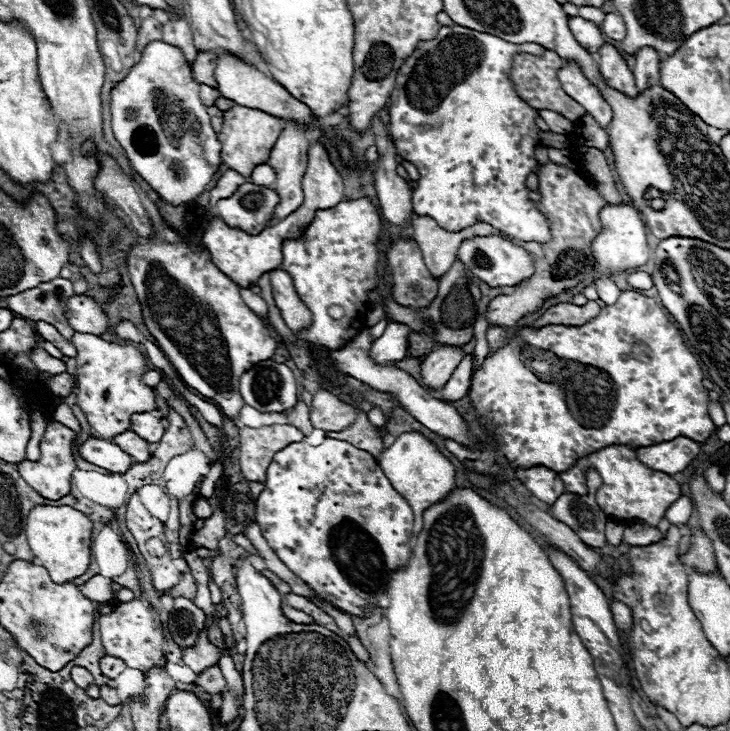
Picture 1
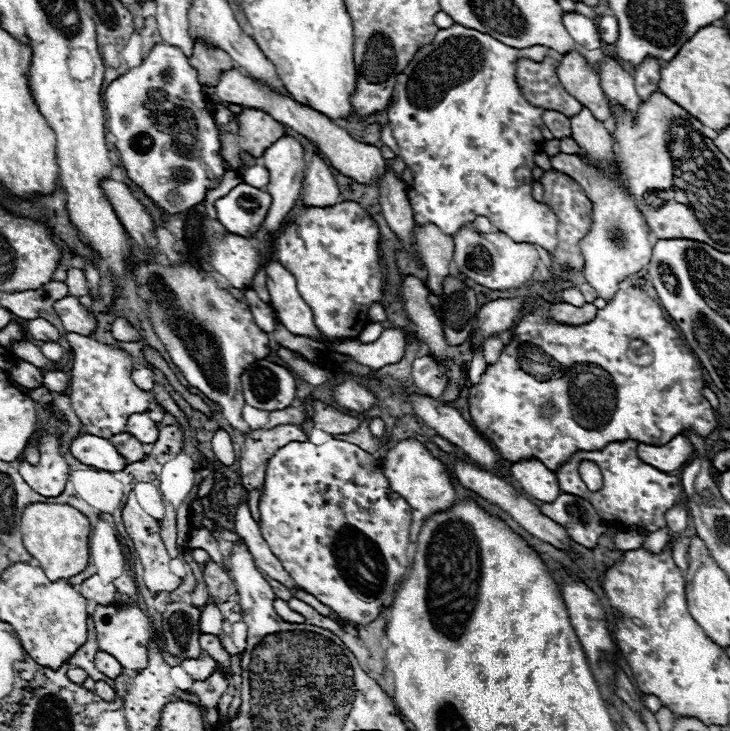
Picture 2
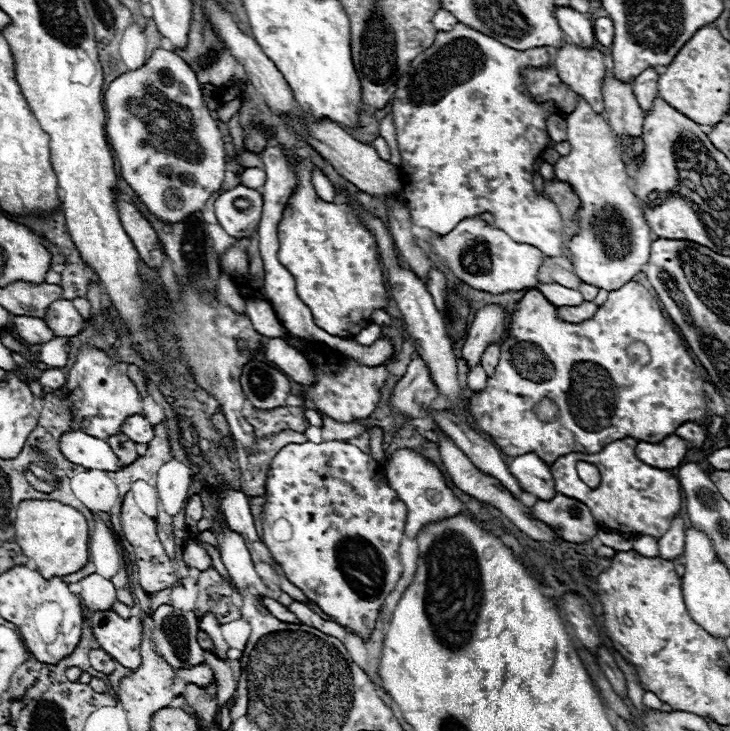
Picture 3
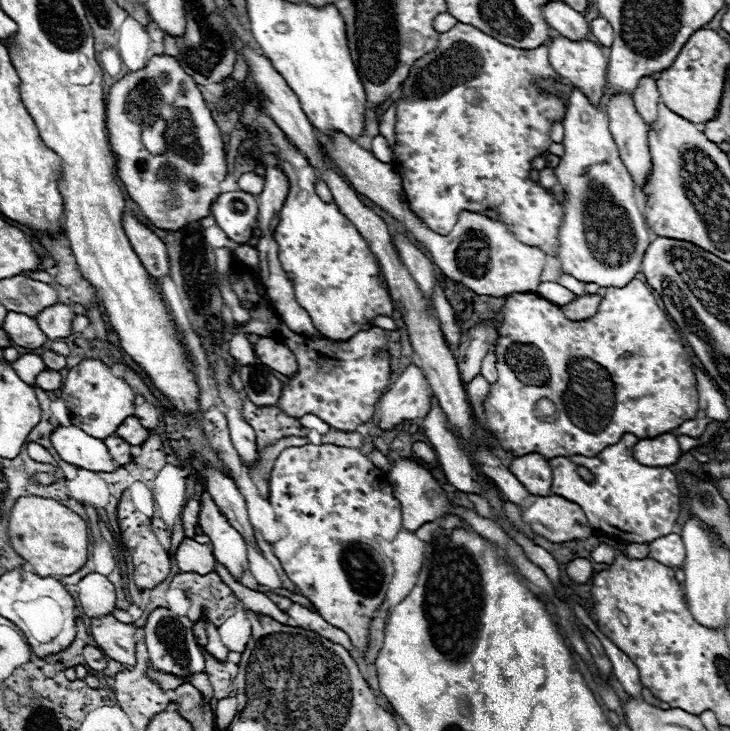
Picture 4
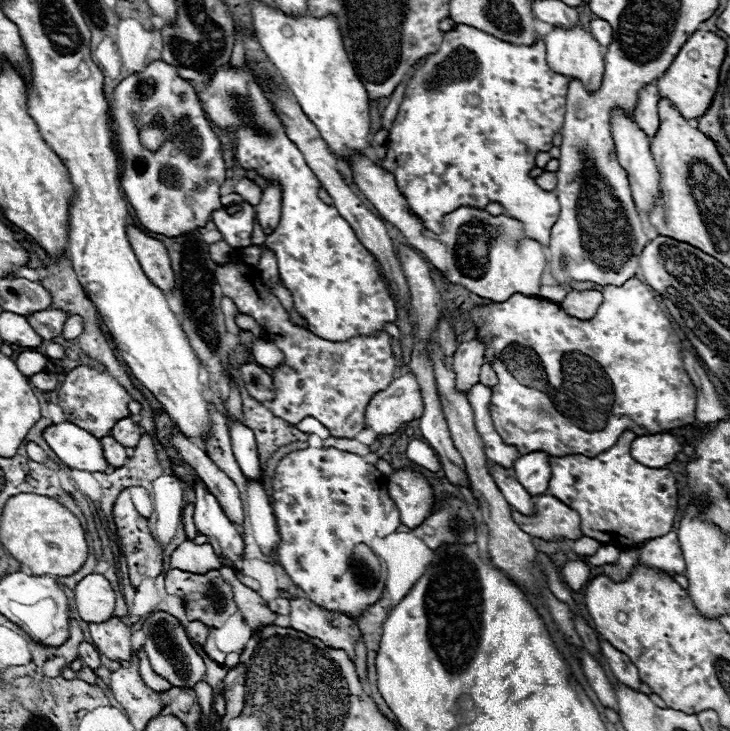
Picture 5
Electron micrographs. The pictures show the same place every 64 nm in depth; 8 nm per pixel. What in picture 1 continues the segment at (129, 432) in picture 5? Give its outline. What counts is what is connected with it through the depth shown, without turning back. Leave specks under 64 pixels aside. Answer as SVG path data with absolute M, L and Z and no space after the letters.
M144 412L144 414L136 414L132 416L132 432L136 432L142 440L148 440L150 444L158 442L164 434L164 424L160 418L154 418L152 414Z

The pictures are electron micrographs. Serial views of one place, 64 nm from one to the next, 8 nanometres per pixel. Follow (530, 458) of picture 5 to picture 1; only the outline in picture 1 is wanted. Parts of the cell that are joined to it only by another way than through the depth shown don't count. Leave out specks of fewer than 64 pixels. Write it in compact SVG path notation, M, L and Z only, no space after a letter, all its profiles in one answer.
M532 466L532 468L516 468L514 476L526 486L526 490L536 496L538 500L552 506L558 496L562 496L564 484L560 476L554 470L548 470L544 466Z

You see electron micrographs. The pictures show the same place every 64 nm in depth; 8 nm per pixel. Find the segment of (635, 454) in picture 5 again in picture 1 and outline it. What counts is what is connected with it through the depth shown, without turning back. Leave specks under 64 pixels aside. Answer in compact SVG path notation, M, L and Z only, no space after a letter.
M678 436L670 442L662 442L654 446L642 446L636 450L638 460L642 464L670 476L676 472L682 472L698 456L698 452L700 452L700 446L686 436Z

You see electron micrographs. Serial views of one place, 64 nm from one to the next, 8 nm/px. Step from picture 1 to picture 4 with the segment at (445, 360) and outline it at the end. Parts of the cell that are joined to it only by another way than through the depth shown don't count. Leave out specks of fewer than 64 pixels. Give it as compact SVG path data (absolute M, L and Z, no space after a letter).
M410 364L396 382L390 384L374 406L374 424L380 430L394 430L402 420L424 418L430 410L430 384L422 370Z

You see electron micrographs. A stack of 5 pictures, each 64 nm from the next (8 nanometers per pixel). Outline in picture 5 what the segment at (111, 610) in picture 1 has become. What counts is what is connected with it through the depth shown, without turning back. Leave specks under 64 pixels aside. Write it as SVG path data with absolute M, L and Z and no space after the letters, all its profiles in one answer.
M110 618L100 624L88 624L88 632L92 638L94 648L116 662L130 662L132 658L132 646L130 646L130 636L132 630L118 618Z

